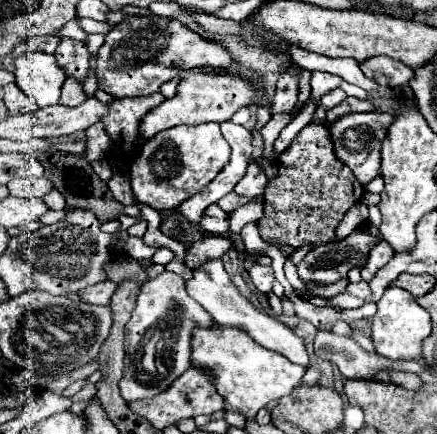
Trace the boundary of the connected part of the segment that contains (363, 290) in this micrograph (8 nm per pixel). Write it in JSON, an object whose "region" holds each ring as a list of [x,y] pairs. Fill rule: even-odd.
{"region":[[[360,280],[360,282],[350,282],[346,288],[344,288],[344,292],[348,292],[348,294],[352,294],[352,296],[358,296],[358,298],[366,298],[366,296],[370,296],[370,288],[368,288],[368,282],[364,282],[364,280]]]}

